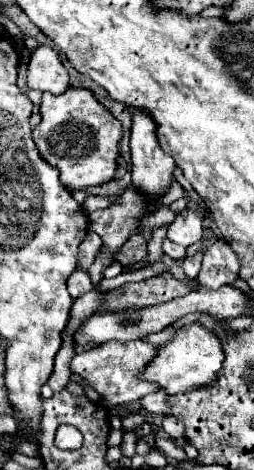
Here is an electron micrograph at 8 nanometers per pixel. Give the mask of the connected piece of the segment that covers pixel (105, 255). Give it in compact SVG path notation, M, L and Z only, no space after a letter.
M128 187L128 189L120 195L118 203L114 203L114 205L110 205L110 207L106 207L106 209L98 209L98 211L94 211L94 213L88 215L88 229L94 231L94 233L98 233L98 235L102 237L102 241L104 241L102 247L100 247L100 253L98 253L96 259L94 259L94 263L88 267L88 275L90 275L90 279L94 281L94 285L104 279L104 277L102 277L102 275L104 275L104 269L114 263L114 253L118 253L118 247L122 247L124 241L126 241L132 233L138 231L136 221L138 221L142 215L146 215L146 201L142 201L142 197L138 195L138 191L132 189L132 187Z

